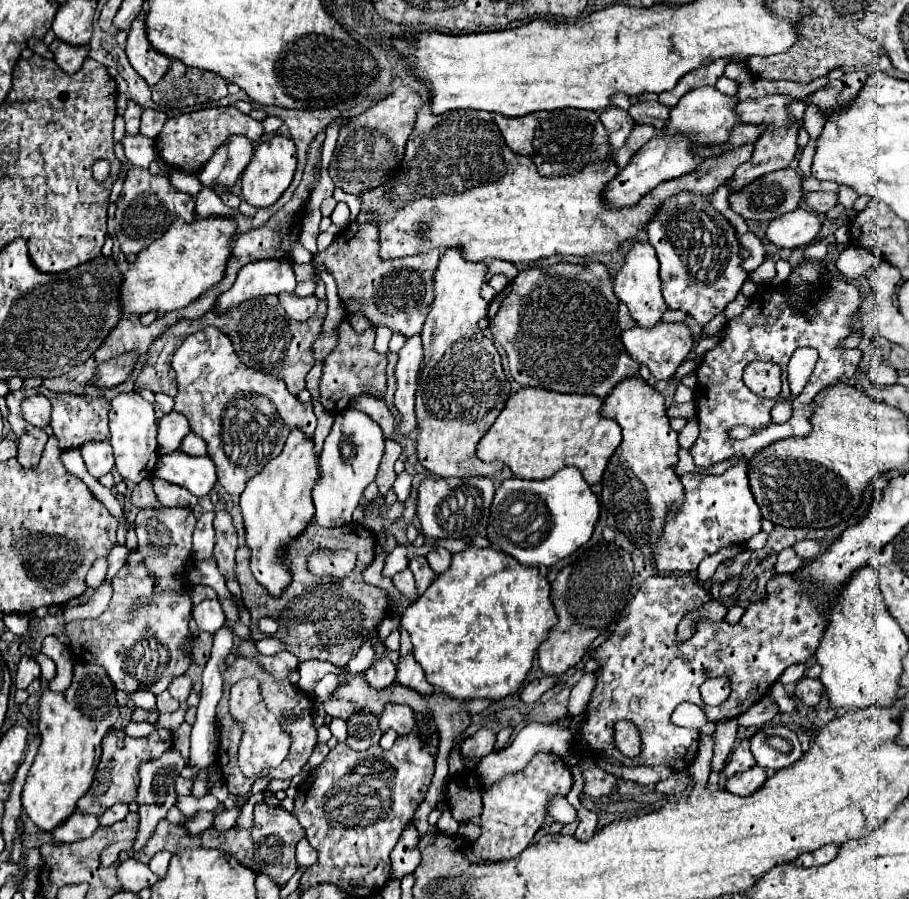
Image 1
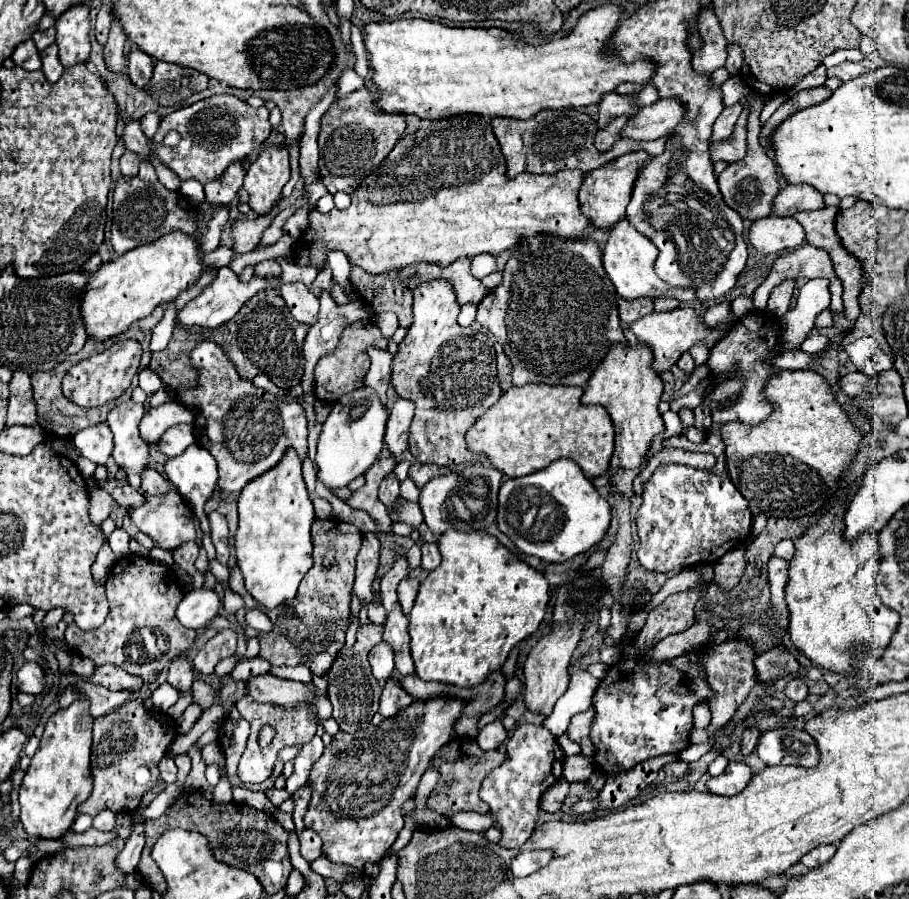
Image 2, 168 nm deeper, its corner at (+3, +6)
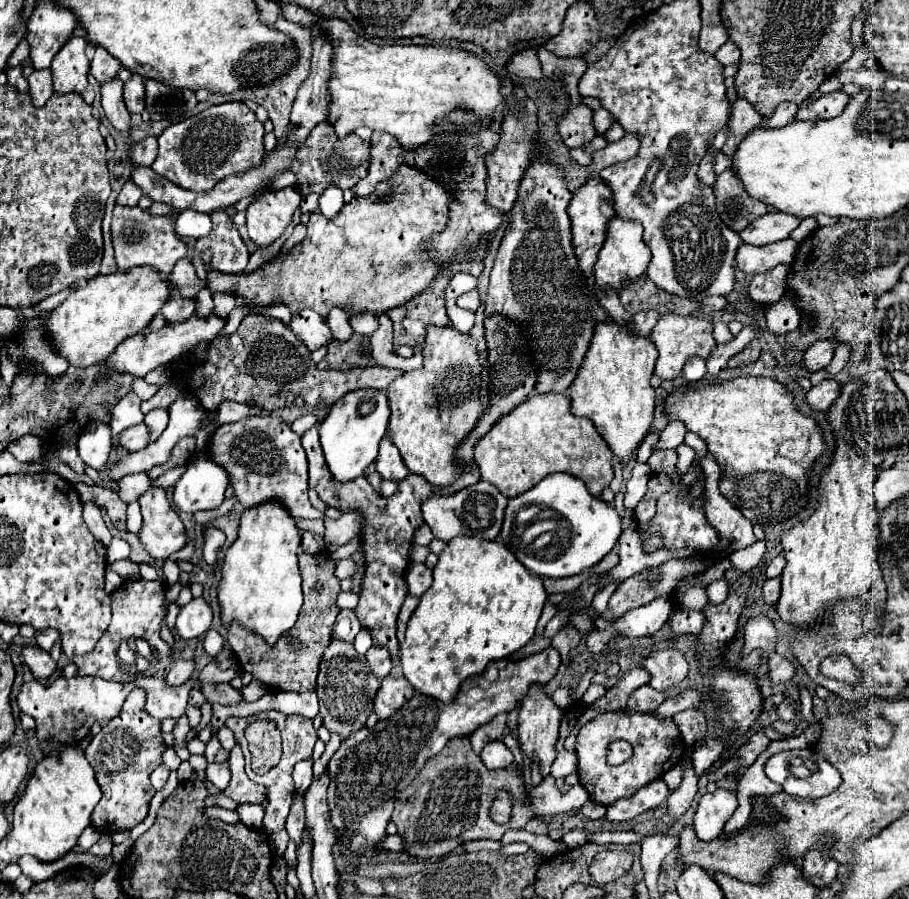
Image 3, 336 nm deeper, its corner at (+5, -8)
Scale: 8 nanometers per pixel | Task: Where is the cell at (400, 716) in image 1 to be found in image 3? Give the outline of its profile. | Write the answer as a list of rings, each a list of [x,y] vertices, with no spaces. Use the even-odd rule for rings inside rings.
[[[386,676],[380,684],[380,690],[374,698],[374,712],[378,714],[378,718],[388,718],[392,716],[396,710],[400,710],[410,698],[412,698],[414,690],[412,686],[408,686],[408,680],[404,676]]]

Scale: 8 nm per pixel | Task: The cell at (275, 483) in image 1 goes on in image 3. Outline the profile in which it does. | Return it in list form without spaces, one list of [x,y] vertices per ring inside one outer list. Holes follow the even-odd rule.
[[[264,502],[264,506],[252,506],[242,512],[238,538],[226,550],[222,582],[218,586],[224,626],[238,620],[244,628],[260,634],[274,646],[278,636],[296,624],[302,606],[302,574],[298,566],[300,544],[302,530],[280,502]]]

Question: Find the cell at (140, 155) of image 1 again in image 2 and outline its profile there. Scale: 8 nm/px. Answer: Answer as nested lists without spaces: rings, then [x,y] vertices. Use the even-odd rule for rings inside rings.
[[[126,150],[124,156],[120,158],[120,172],[122,172],[122,176],[136,176],[138,174],[138,164],[140,164],[138,156],[132,156],[132,152]]]

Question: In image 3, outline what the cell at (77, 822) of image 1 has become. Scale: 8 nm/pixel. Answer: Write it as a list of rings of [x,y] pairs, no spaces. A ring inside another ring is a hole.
[[[88,826],[82,834],[80,834],[80,838],[78,838],[78,844],[76,844],[76,850],[78,852],[84,852],[84,850],[88,850],[96,840],[100,838],[100,834],[98,834],[98,830],[94,830],[92,826]]]

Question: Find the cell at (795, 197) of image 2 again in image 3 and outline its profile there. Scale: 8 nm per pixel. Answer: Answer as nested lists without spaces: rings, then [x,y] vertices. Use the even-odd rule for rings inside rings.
[[[774,210],[774,212],[768,212],[768,214],[756,218],[754,222],[750,222],[748,228],[740,232],[740,238],[748,244],[764,246],[764,244],[788,238],[790,232],[800,226],[800,222],[802,220],[792,214],[784,214],[784,212]]]

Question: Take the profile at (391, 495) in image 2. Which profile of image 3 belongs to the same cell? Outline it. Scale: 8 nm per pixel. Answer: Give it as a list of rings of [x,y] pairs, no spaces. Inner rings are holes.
[[[384,436],[382,442],[380,442],[380,454],[376,458],[376,470],[380,472],[382,478],[394,480],[394,482],[404,480],[408,476],[408,472],[410,472],[404,466],[400,452],[396,450],[396,446],[390,442],[388,436]]]

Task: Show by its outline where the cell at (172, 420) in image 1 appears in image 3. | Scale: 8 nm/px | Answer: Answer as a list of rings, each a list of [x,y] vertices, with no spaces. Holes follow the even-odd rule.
[[[144,422],[136,424],[136,426],[128,428],[124,434],[120,434],[120,442],[122,442],[122,448],[126,448],[130,452],[142,450],[144,446],[150,444],[150,430]]]

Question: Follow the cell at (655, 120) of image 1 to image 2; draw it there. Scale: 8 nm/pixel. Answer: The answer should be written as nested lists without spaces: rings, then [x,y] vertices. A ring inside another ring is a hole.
[[[616,92],[602,96],[598,102],[598,128],[606,128],[606,124],[618,116],[634,116],[638,112],[638,106],[634,106],[632,100],[634,96],[618,96]]]

